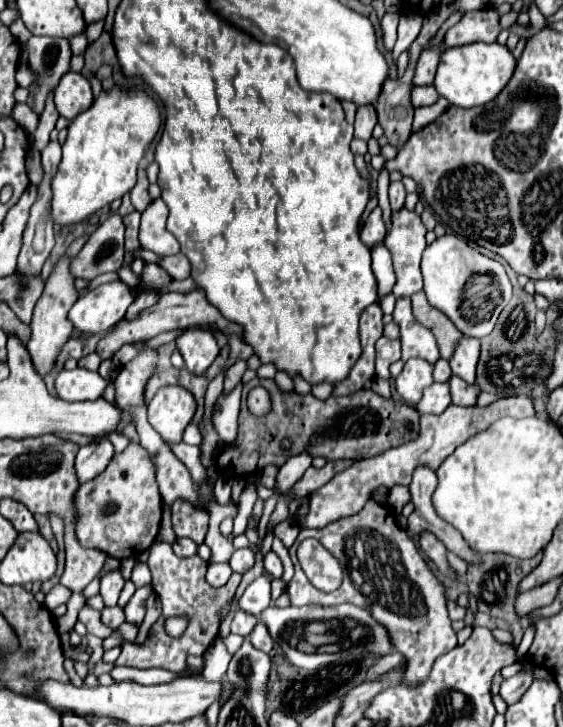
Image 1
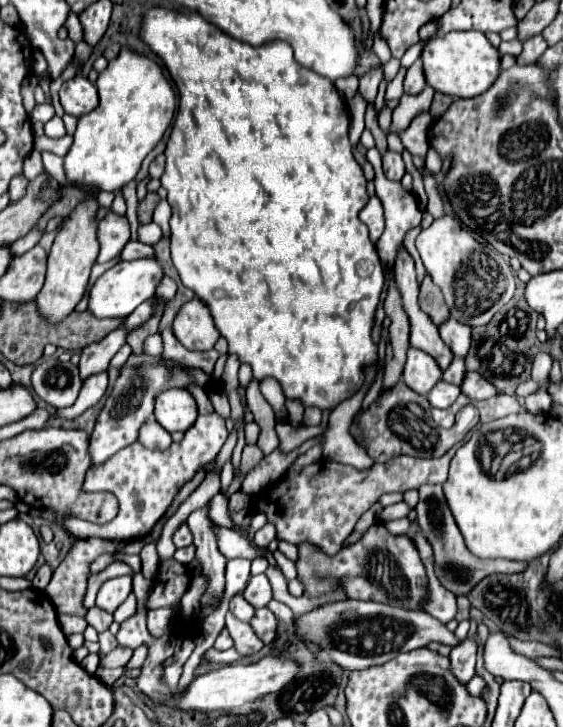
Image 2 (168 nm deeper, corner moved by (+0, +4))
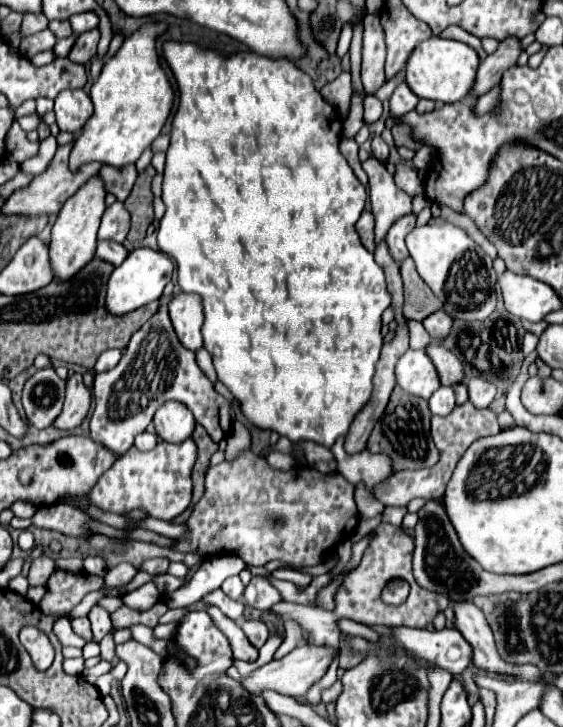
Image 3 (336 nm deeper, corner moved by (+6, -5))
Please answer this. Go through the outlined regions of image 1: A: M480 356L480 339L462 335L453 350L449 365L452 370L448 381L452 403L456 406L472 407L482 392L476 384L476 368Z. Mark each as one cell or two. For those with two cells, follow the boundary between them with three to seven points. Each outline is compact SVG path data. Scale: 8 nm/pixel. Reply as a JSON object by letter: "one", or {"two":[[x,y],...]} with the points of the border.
{"A":{"two":[[452,375],[458,375],[467,383],[475,383]]}}

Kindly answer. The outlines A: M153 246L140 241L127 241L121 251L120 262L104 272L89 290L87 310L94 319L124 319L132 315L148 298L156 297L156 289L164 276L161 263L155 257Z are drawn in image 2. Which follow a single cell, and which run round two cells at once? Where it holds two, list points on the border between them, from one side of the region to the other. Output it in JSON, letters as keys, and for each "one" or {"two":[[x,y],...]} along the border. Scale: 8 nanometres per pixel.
{"A":{"two":[[155,259],[138,259],[121,260]]}}

